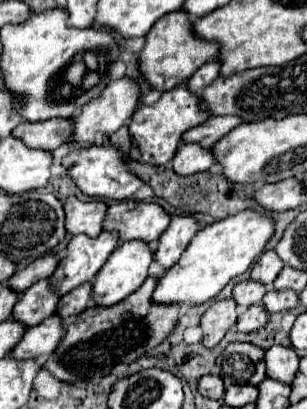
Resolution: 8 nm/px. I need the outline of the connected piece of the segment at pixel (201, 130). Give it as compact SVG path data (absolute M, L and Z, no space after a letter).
M213 115L205 123L197 125L195 129L189 129L183 135L183 141L187 143L201 143L203 147L213 147L223 135L227 135L233 127L241 125L243 119L237 115Z

